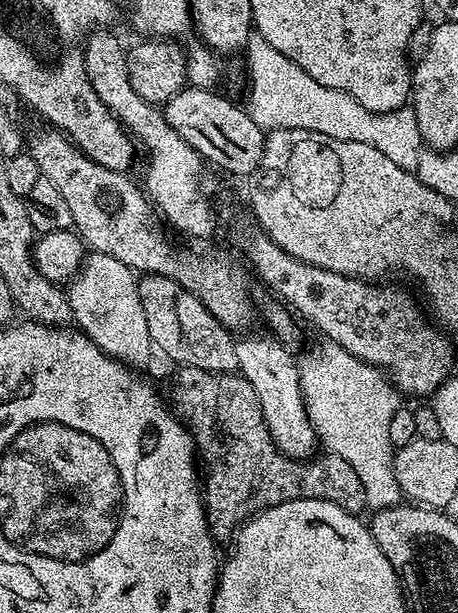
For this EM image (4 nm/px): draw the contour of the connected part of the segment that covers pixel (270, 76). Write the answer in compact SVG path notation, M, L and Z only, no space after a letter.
M251 34L244 48L246 71L250 74L250 103L248 110L252 121L269 133L280 129L308 129L312 133L324 133L324 137L336 137L336 141L360 141L380 149L388 161L400 165L400 169L415 172L424 152L420 125L416 121L413 106L407 105L388 113L372 113L364 109L356 97L340 93L340 89L328 89L313 77L308 77L296 61L288 61L284 53L272 49L264 37Z

